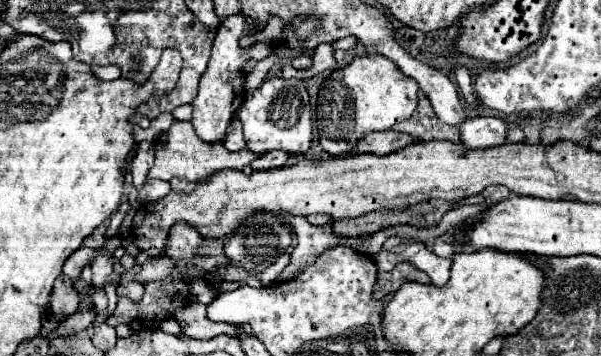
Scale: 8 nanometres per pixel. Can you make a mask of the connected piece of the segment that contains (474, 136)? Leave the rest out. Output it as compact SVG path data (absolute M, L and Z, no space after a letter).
M473 117L461 125L461 141L469 149L495 147L507 141L507 123L495 117Z

